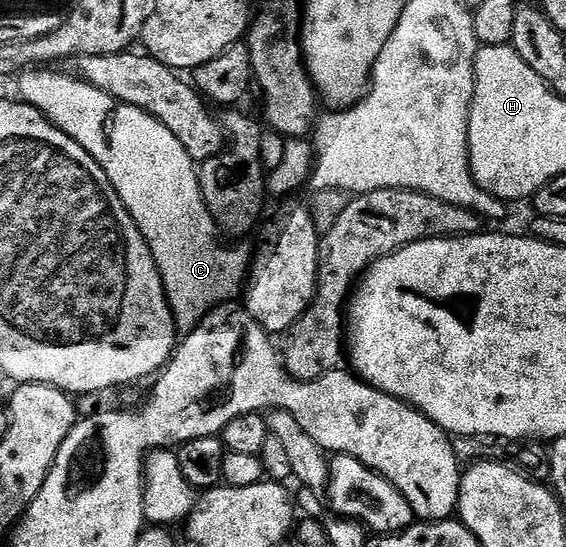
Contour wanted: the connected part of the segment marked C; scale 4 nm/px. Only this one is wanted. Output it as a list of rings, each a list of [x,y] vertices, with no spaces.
[[[31,68],[17,75],[21,101],[39,110],[53,126],[60,128],[60,132],[72,136],[72,140],[76,140],[76,144],[80,144],[80,148],[84,148],[84,152],[91,154],[100,168],[104,168],[112,188],[116,188],[120,196],[129,221],[136,223],[152,252],[170,302],[175,327],[182,332],[194,330],[211,310],[237,299],[234,297],[243,293],[252,265],[251,251],[246,251],[242,244],[222,247],[219,228],[202,199],[196,163],[190,159],[188,152],[184,152],[184,144],[180,144],[180,140],[176,140],[176,136],[172,136],[160,120],[148,116],[148,112],[140,108],[116,101],[108,96],[108,92],[100,92],[100,88],[73,73],[57,74],[54,70],[57,69]]]

